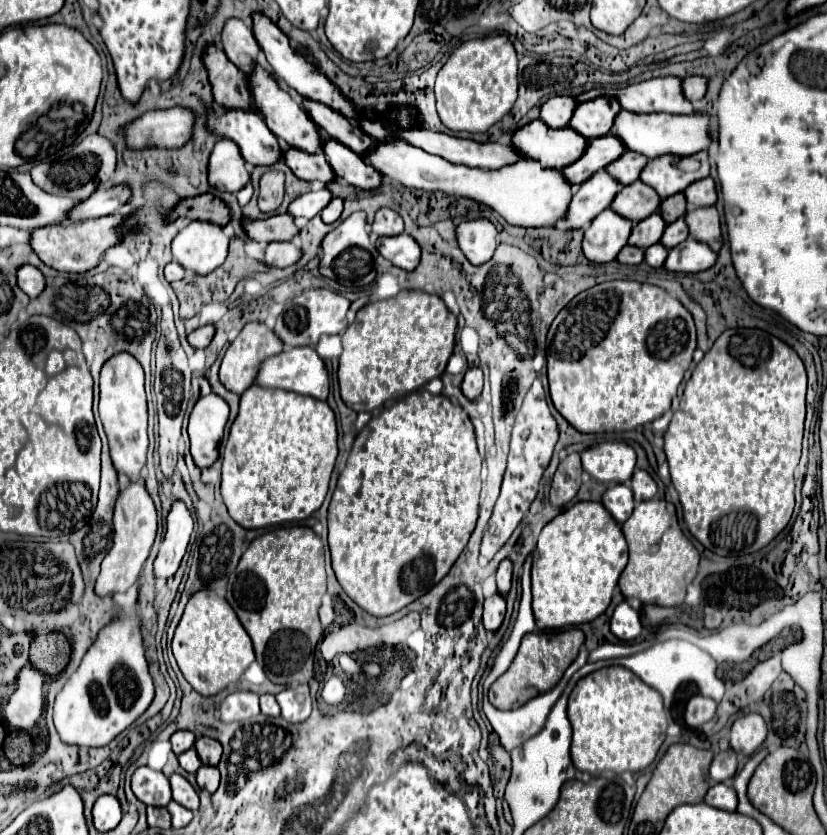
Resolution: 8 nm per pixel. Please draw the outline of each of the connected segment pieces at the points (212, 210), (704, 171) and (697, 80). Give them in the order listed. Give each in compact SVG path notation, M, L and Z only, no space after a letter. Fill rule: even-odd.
M206 193L200 197L192 197L192 199L180 199L180 203L166 217L168 223L172 223L176 219L210 221L210 223L222 227L230 221L230 211L220 199Z
M706 151L692 155L692 159L698 161L698 167L694 171L680 169L678 167L680 159L676 159L672 155L652 159L648 163L648 167L644 167L640 179L644 183L648 183L652 189L656 189L662 199L666 199L666 197L670 197L674 193L682 193L694 181L700 181L700 179L710 175L710 161L708 161Z
M686 77L684 79L684 93L690 101L698 101L706 95L708 89L708 79L706 77Z

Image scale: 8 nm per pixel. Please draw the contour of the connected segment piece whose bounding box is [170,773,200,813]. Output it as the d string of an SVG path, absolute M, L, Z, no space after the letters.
M170 775L170 787L172 787L172 799L180 805L184 805L190 811L198 811L200 807L200 799L198 793L194 791L194 787L182 777L182 775Z

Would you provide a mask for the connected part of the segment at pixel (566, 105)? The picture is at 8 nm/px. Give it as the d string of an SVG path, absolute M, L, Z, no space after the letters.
M562 95L562 97L552 97L542 105L540 119L548 123L548 127L566 127L570 123L570 117L574 115L578 101L576 97Z

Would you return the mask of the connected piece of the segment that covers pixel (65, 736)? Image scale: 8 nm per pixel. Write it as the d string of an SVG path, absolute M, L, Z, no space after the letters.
M122 611L114 617L96 637L92 647L86 651L78 671L68 679L64 689L58 693L54 703L54 725L60 739L68 745L78 747L104 747L128 725L132 725L152 703L154 683L148 671L148 661L144 655L144 639L140 629L140 617L136 611Z

